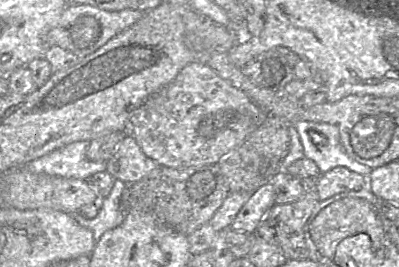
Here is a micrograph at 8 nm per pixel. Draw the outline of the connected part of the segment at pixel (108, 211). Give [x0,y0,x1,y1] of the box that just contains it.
[70,179,127,241]

